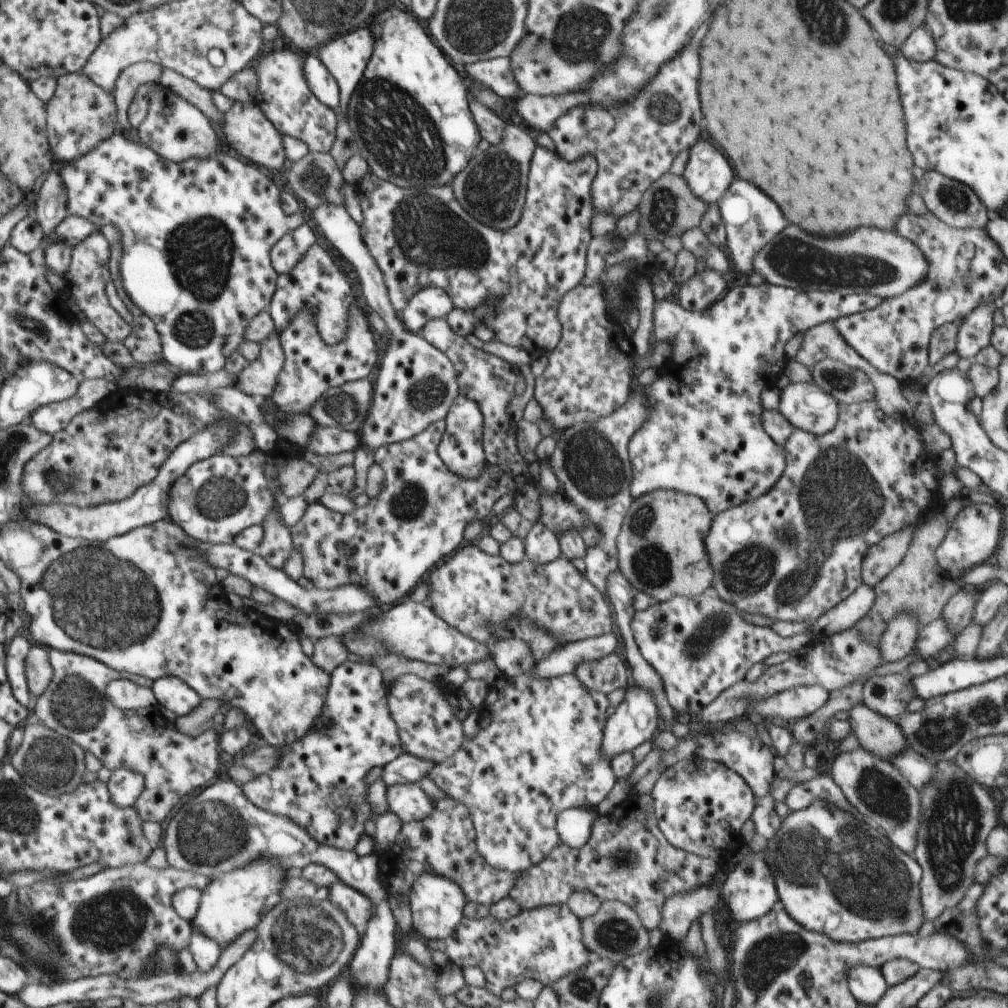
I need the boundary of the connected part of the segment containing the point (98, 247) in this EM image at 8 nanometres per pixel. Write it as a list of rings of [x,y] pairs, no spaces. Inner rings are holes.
[[[94,231],[80,245],[73,248],[69,272],[65,274],[64,278],[71,284],[72,295],[87,320],[90,320],[108,341],[122,343],[133,332],[133,327],[108,304],[108,298],[104,294],[104,288],[106,288],[104,284],[111,280],[111,272],[108,272],[110,257],[111,248],[107,238],[101,231]]]

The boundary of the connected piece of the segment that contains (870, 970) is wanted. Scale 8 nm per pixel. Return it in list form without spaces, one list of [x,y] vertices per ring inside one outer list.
[[[864,965],[854,966],[849,970],[847,983],[853,997],[868,1006],[878,1004],[889,987],[880,969]]]

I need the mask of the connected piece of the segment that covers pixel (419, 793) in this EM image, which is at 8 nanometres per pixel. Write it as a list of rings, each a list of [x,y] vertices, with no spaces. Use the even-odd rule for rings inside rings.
[[[402,783],[387,788],[387,807],[404,823],[421,821],[435,807],[431,798],[422,791],[419,783]]]

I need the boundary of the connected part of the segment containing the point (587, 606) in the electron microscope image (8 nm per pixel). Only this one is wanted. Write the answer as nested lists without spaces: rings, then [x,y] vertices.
[[[470,543],[432,570],[428,586],[426,604],[446,624],[483,645],[495,640],[489,625],[506,625],[518,614],[548,631],[560,646],[612,633],[613,608],[608,598],[563,555],[548,564],[534,564],[527,558],[510,564]]]

